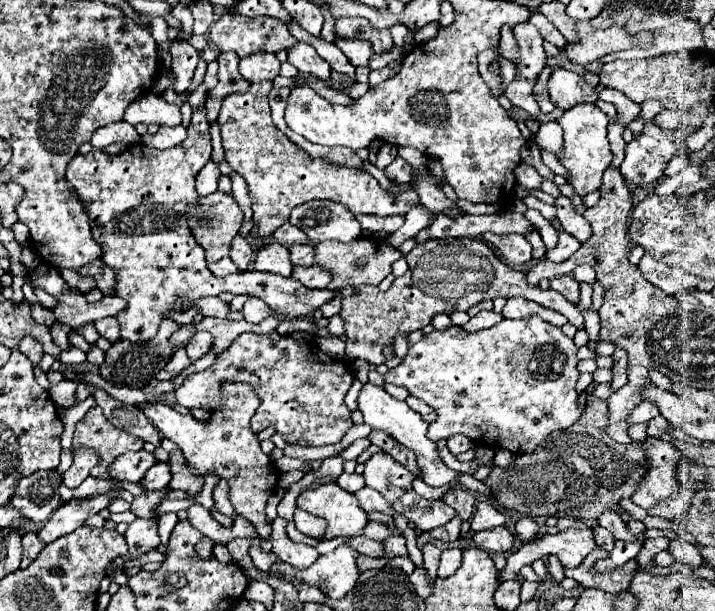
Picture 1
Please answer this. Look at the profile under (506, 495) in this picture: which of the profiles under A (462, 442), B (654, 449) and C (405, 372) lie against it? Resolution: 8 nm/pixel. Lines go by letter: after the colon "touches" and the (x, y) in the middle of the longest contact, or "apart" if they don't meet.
A: apart
B: touches (647, 470)
C: touches (550, 435)

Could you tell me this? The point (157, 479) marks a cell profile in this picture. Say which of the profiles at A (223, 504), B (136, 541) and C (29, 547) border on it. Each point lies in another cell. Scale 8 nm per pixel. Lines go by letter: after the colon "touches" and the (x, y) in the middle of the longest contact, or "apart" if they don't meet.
A: apart
B: apart
C: apart

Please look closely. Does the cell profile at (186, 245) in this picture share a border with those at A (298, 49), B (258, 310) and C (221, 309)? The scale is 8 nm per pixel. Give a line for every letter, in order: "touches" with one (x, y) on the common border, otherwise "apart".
A: apart
B: touches (263, 302)
C: touches (202, 297)

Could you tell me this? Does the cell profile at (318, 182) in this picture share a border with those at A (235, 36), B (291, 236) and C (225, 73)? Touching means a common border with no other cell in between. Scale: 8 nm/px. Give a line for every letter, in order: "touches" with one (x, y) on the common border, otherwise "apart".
A: touches (259, 52)
B: touches (279, 226)
C: touches (243, 79)

